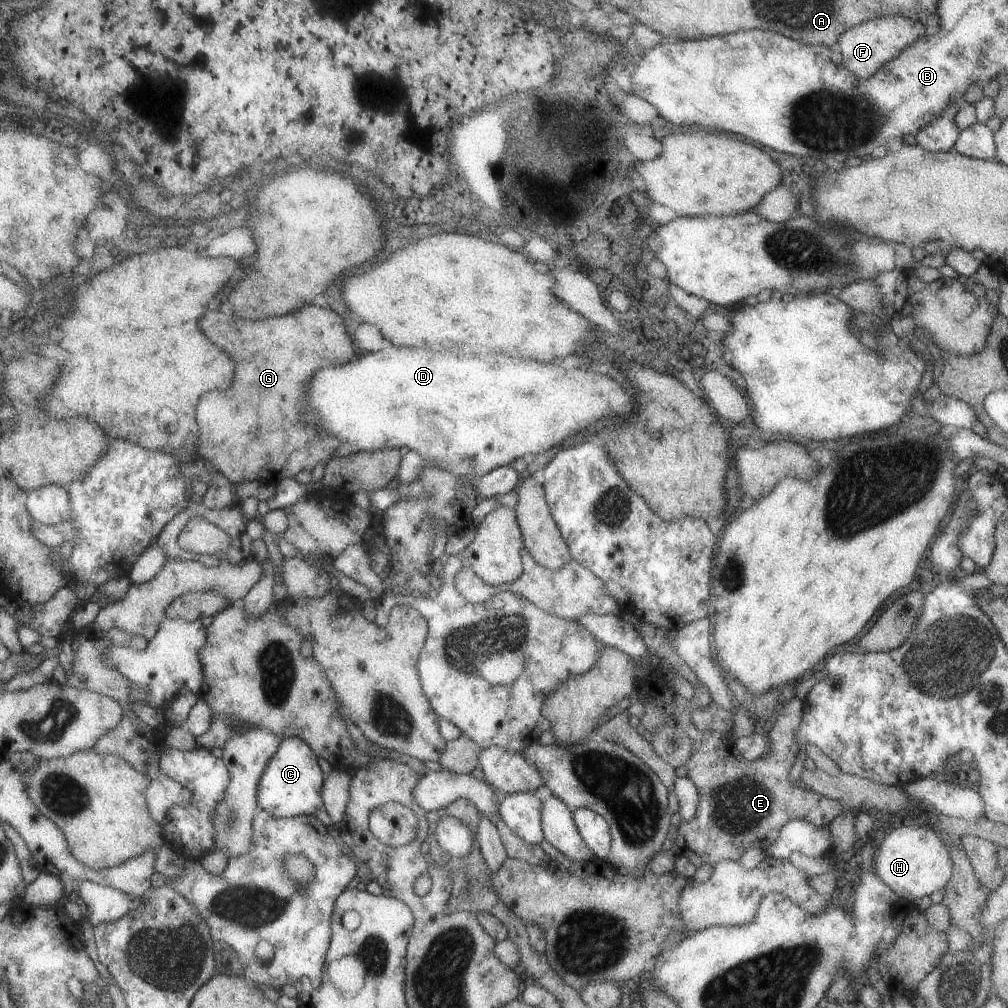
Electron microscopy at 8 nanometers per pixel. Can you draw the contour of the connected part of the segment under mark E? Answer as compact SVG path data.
M697 682L693 687L691 700L685 700L675 695L675 707L672 708L675 723L687 734L691 740L691 758L682 764L682 773L695 784L699 792L699 800L695 810L695 816L687 822L680 822L675 838L674 850L676 853L686 856L695 867L702 864L717 864L720 860L730 860L738 862L740 856L749 849L761 849L764 851L769 845L773 844L781 827L786 822L793 819L807 820L813 826L827 826L833 818L841 814L844 810L835 800L826 796L821 796L816 792L793 785L788 781L789 768L800 751L797 742L795 742L795 729L801 722L803 702L797 697L790 699L784 705L780 706L773 722L765 732L772 739L771 745L767 746L767 751L763 756L755 760L747 760L737 754L733 748L733 742L730 735L724 735L718 732L701 732L691 724L691 710L703 706L709 706L712 700L709 691L701 682Z

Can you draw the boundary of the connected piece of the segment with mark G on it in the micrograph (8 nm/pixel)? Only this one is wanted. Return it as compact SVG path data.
M303 306L291 314L263 320L239 320L223 312L207 312L199 318L199 330L235 364L231 386L223 392L207 392L199 396L195 404L195 422L199 430L195 452L203 458L206 467L213 466L213 470L225 476L231 484L261 481L275 486L281 479L293 479L299 470L311 470L316 465L325 466L343 442L325 430L319 430L315 420L311 424L303 424L299 410L303 404L307 378L313 374L313 370L323 364L341 364L353 352L349 336L343 330L343 320L333 310L317 306Z

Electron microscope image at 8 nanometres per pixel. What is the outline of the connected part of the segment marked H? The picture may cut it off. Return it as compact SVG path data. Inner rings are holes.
M892 823L884 838L877 841L875 848L873 873L903 901L912 903L921 896L929 896L937 890L943 891L951 878L953 868L945 843L925 825L904 826Z

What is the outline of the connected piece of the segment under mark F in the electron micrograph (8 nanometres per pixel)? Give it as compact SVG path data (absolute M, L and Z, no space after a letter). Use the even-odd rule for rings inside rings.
M903 16L875 18L869 22L857 24L839 36L839 42L837 42L839 54L841 54L839 61L843 64L843 68L847 68L857 78L869 78L883 62L889 62L891 58L895 58L905 46L925 36L927 31L928 29L920 22L907 20Z

